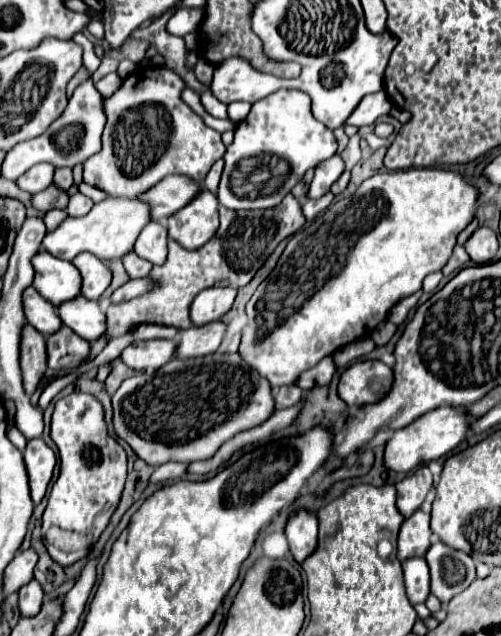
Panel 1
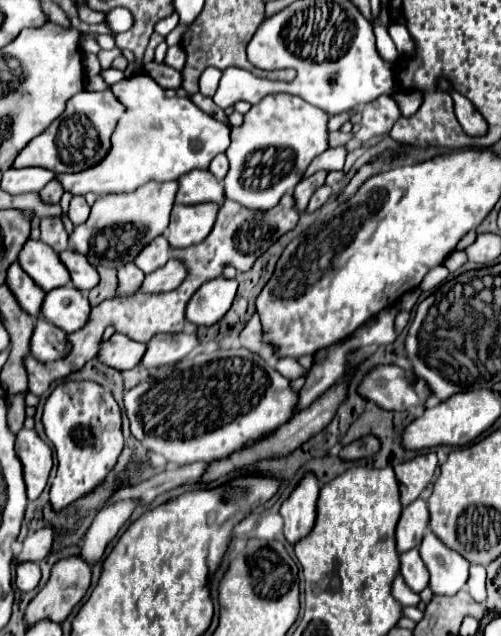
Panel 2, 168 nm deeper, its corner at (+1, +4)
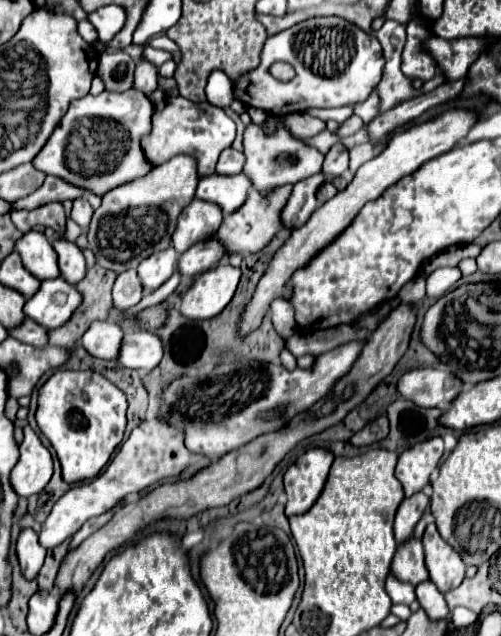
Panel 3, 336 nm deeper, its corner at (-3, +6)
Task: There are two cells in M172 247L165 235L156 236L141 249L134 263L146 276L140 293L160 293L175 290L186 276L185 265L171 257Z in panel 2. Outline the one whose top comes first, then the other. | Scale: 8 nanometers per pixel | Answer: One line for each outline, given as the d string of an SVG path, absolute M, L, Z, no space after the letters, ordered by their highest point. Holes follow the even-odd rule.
M159 235L141 249L134 263L144 274L149 274L167 264L171 253L172 247L169 241L165 239L165 235Z
M170 257L167 264L158 268L157 271L146 274L139 292L149 294L175 290L181 285L185 276L185 265Z

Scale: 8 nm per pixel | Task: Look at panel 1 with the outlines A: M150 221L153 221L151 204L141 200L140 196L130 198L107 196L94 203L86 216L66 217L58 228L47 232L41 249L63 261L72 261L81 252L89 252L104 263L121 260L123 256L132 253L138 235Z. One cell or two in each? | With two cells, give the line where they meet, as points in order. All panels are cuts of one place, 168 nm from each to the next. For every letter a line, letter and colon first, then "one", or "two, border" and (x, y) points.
A: one

